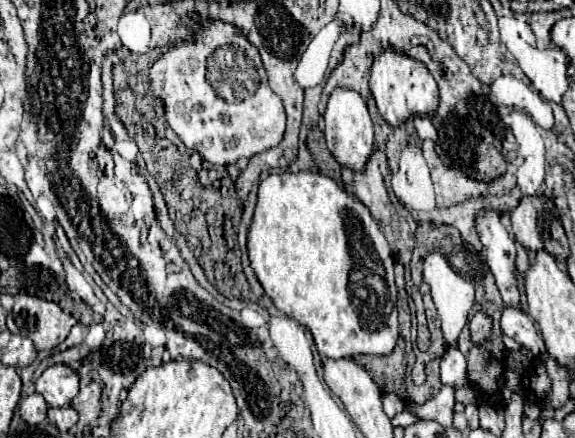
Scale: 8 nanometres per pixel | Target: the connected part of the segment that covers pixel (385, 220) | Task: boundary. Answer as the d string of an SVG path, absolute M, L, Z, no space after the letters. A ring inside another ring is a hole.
M374 145L374 153L370 155L368 163L364 165L364 169L360 171L354 171L354 169L344 169L342 171L342 181L344 181L344 187L348 193L352 193L354 197L358 197L372 213L372 217L378 221L382 233L386 235L390 247L392 247L392 253L396 257L396 261L400 261L406 269L406 285L408 289L412 287L412 279L410 279L410 257L412 257L412 249L414 249L414 229L416 229L416 221L412 219L412 215L398 203L396 195L392 193L390 185L388 185L388 161L386 161L386 155L380 151L380 147Z

